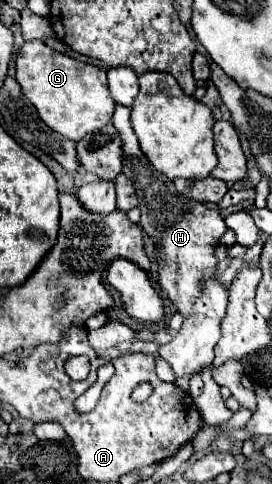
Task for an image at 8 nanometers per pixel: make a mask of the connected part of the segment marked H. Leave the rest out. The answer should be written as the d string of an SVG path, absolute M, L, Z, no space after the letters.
M116 105L112 125L120 133L120 139L124 141L124 161L122 161L122 173L130 177L134 183L142 219L140 225L144 225L146 235L160 251L160 287L168 295L168 299L176 305L178 311L186 315L186 321L178 335L158 349L158 355L166 359L176 375L192 375L198 373L202 365L210 365L214 359L214 347L220 339L220 323L226 313L228 303L228 291L212 281L212 273L216 269L216 241L226 231L226 225L216 209L206 209L202 203L188 199L186 195L178 193L174 189L174 183L164 177L162 173L156 173L152 169L150 161L140 151L140 145L136 141L132 123L130 123L130 109L124 105Z

